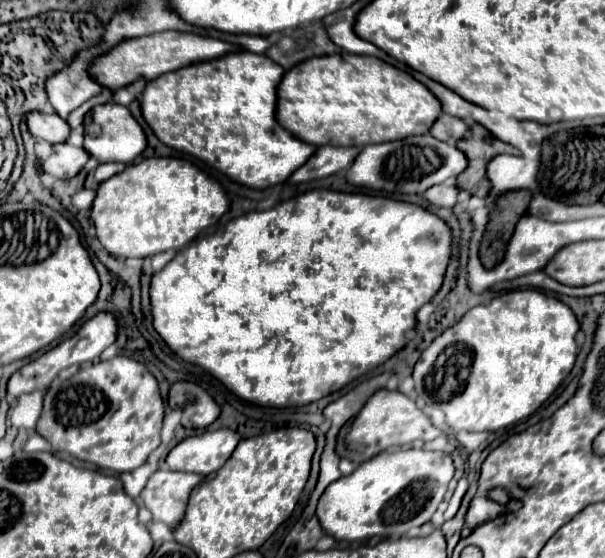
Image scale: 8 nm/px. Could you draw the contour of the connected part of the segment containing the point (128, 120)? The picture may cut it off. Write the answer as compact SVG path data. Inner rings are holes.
M108 102L108 104L92 108L86 114L86 118L84 118L84 148L88 154L98 158L98 162L130 164L146 148L146 136L126 106Z

